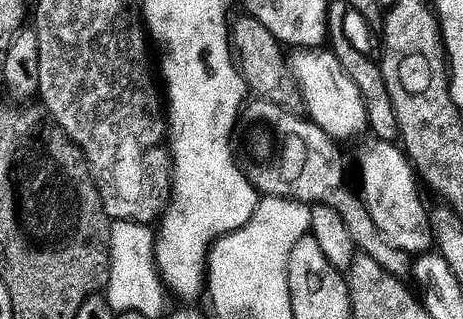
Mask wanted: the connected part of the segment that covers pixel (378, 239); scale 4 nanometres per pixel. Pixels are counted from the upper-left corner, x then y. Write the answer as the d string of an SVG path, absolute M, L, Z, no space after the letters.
M254 100L245 107L244 122L256 129L250 134L250 166L248 173L258 188L259 195L268 198L290 198L293 202L304 202L307 204L321 204L324 206L334 206L340 216L344 216L344 224L348 224L348 232L352 232L352 240L355 247L361 253L372 256L380 268L392 272L398 278L405 279L412 270L411 255L394 248L388 244L388 240L381 234L380 228L376 226L372 216L369 215L368 208L357 193L354 194L346 187L346 162L342 159L343 147L335 142L333 138L320 129L309 117L302 118L293 109L285 106L277 106L274 102L265 100Z

